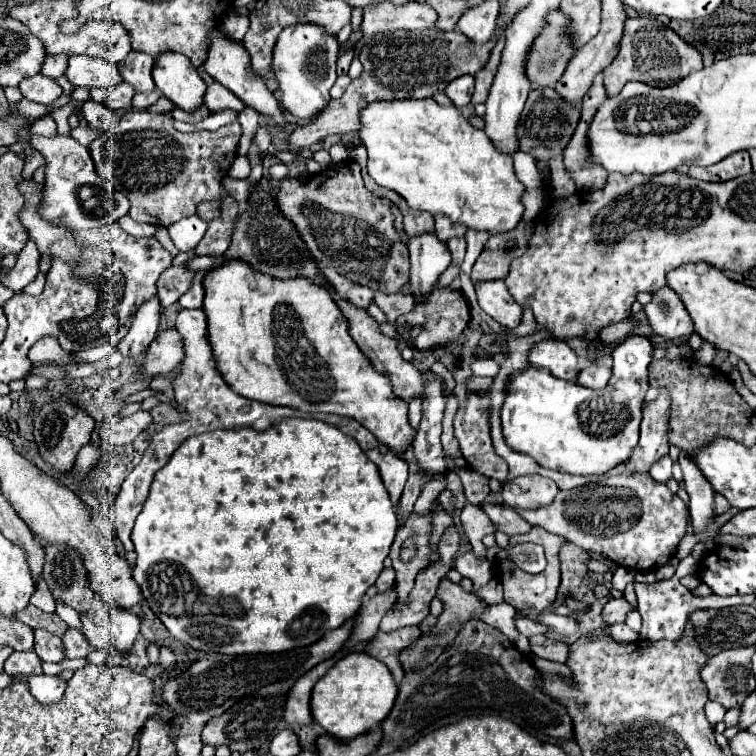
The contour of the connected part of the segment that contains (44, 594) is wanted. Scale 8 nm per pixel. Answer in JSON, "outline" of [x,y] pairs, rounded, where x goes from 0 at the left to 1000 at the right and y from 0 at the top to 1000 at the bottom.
{"outline":[[[54,763],[52,766],[52,774],[49,774],[49,782],[46,782],[46,790],[41,790],[41,798],[52,806],[57,806],[60,811],[73,811],[73,790],[67,784],[67,779],[62,776],[62,769]]]}

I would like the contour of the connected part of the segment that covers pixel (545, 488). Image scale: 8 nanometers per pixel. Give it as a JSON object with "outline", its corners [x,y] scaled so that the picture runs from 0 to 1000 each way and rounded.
{"outline":[[[692,628],[671,636],[663,647],[663,660],[679,673],[716,673],[739,652],[734,636],[718,628]]]}

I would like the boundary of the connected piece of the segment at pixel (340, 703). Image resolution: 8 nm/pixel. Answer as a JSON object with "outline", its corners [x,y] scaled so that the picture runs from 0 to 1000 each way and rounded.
{"outline":[[[462,864],[427,893],[411,917],[411,946],[435,972],[464,978],[475,970],[493,967],[517,940],[525,922],[525,906],[512,880],[485,864]]]}

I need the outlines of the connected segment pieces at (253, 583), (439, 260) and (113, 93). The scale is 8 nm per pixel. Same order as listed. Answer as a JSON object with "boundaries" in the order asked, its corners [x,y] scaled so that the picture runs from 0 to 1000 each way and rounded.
{"boundaries":[[[[380,552],[351,570],[337,570],[335,565],[279,570],[255,575],[245,581],[242,589],[237,589],[224,612],[205,626],[200,652],[179,689],[173,705],[181,731],[176,766],[187,776],[187,784],[194,792],[200,808],[216,821],[224,837],[250,856],[300,866],[372,864],[422,848],[430,835],[446,832],[475,808],[480,784],[499,769],[501,758],[507,755],[507,742],[515,734],[522,702],[525,679],[504,636],[501,618],[485,607],[485,602],[475,594],[475,586],[435,560]]],[[[560,308],[554,313],[541,313],[541,343],[544,343],[544,361],[541,374],[546,377],[544,390],[549,401],[560,398],[560,390],[570,385],[578,366],[594,353],[597,337],[586,319],[578,316],[575,308]]],[[[163,107],[163,110],[157,110],[157,112],[152,112],[152,115],[144,118],[144,128],[142,128],[139,139],[147,147],[152,147],[152,149],[163,149],[163,147],[168,147],[173,142],[176,126],[179,126],[176,115]]]]}

